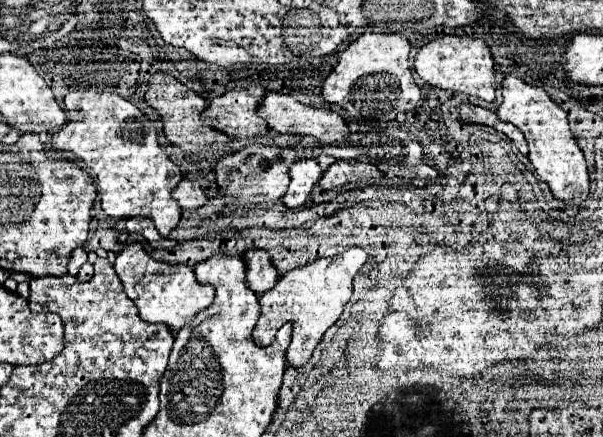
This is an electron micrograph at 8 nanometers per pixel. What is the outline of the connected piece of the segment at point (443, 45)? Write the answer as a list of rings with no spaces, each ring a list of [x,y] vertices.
[[[444,35],[430,43],[426,43],[416,59],[414,59],[416,73],[438,89],[450,89],[456,93],[468,93],[472,97],[494,101],[496,91],[496,75],[494,75],[494,59],[490,47],[482,39],[472,37],[458,37],[458,35]]]

